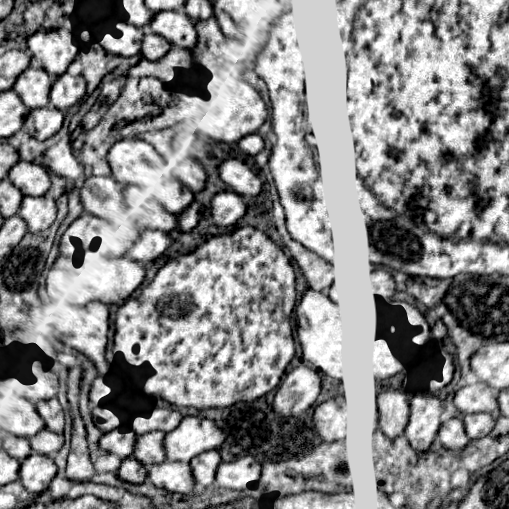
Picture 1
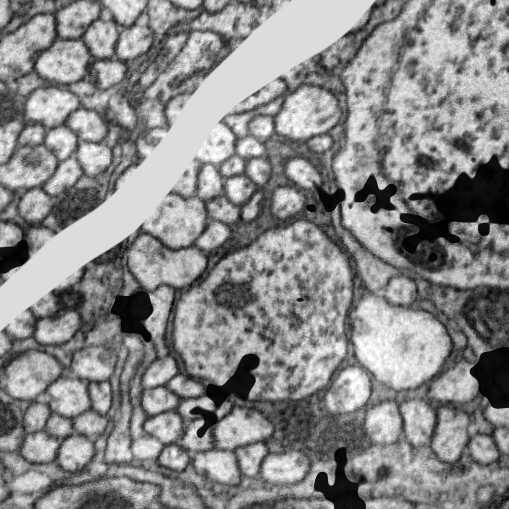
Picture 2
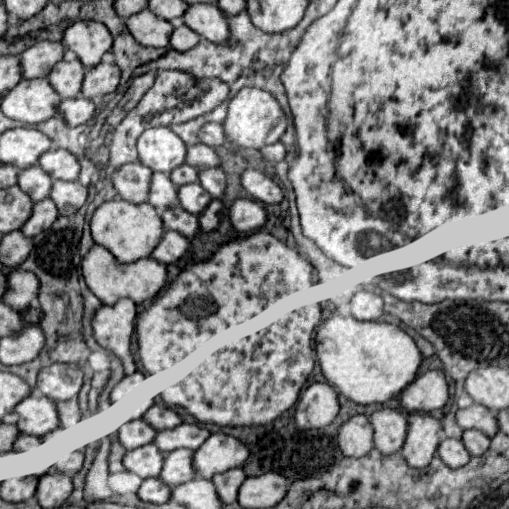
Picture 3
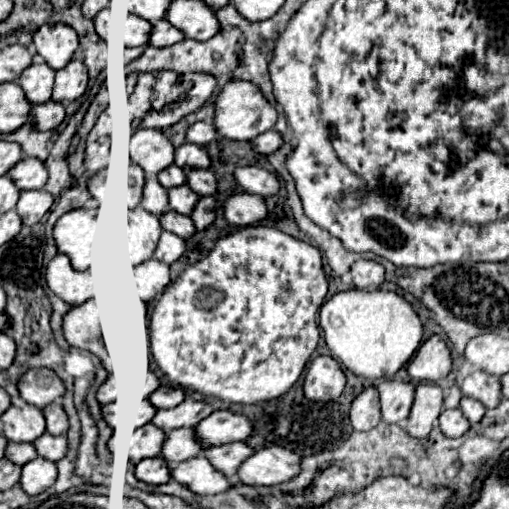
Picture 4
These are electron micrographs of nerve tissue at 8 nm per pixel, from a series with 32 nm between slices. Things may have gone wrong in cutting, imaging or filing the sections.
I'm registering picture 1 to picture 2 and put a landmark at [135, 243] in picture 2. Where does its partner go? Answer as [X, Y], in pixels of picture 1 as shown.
[56, 270]

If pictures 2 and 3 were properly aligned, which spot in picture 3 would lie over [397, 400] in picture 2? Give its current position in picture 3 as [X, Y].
[365, 413]

